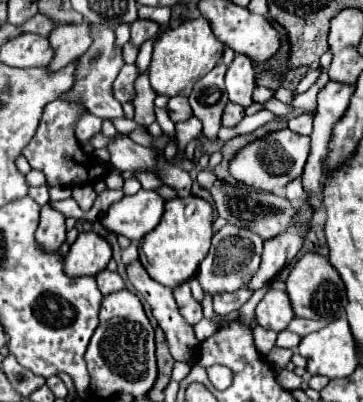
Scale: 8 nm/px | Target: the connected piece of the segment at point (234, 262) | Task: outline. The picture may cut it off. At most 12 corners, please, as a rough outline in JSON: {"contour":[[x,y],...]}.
{"contour":[[225,225],[197,279],[207,293],[237,291],[257,273],[263,239]]}

